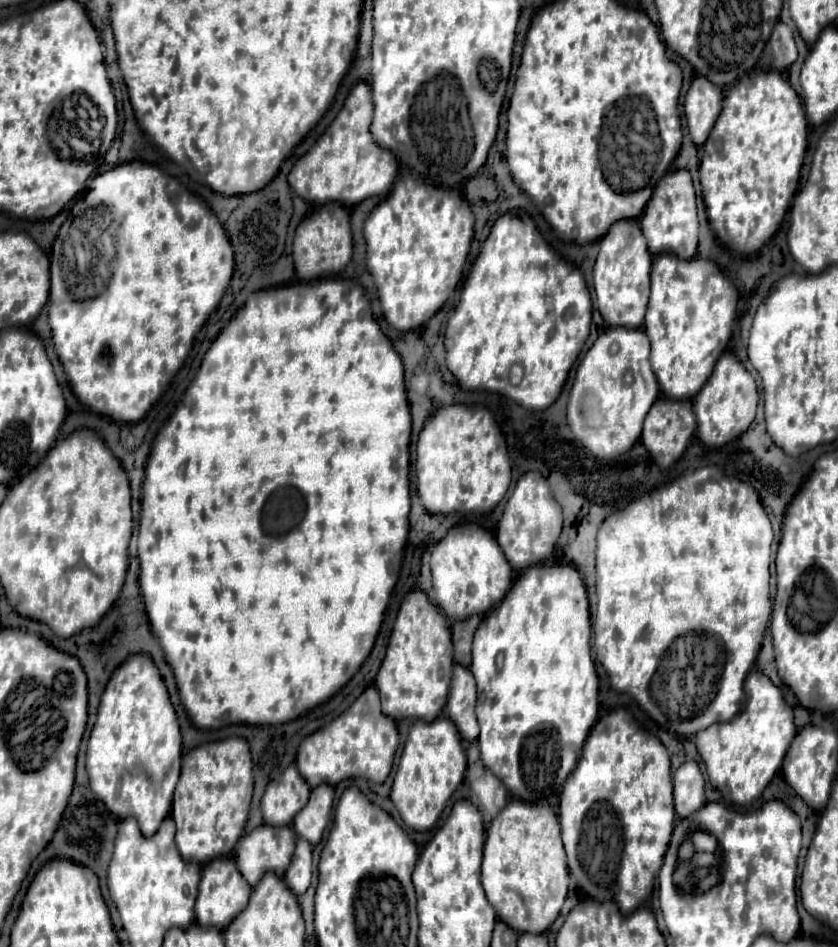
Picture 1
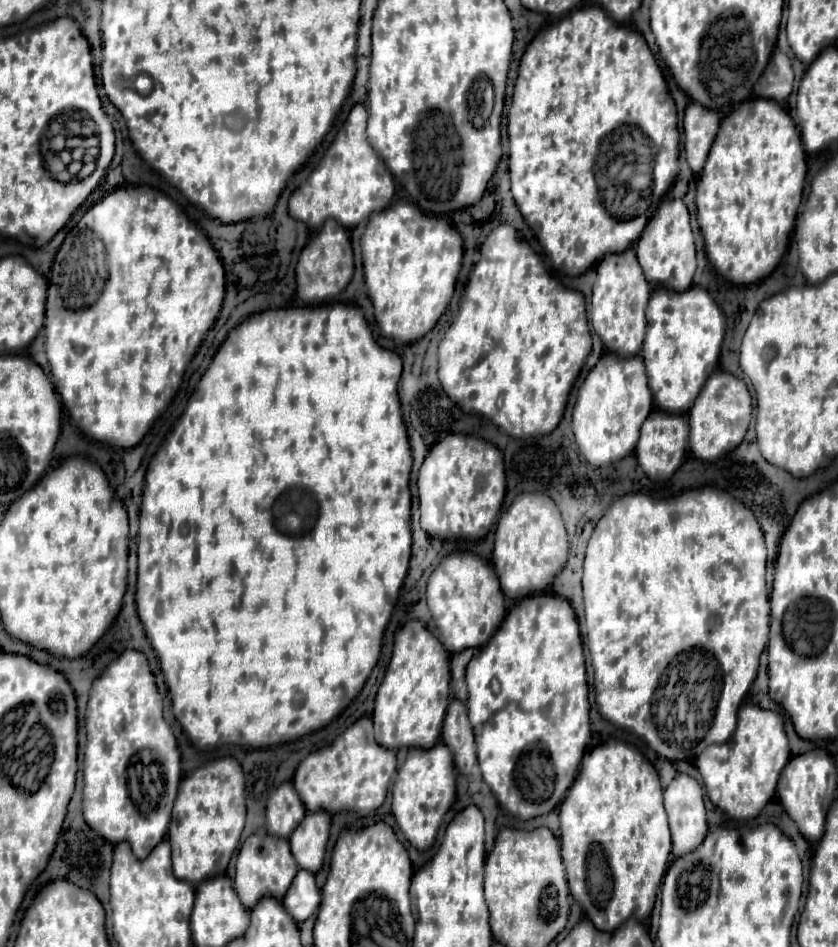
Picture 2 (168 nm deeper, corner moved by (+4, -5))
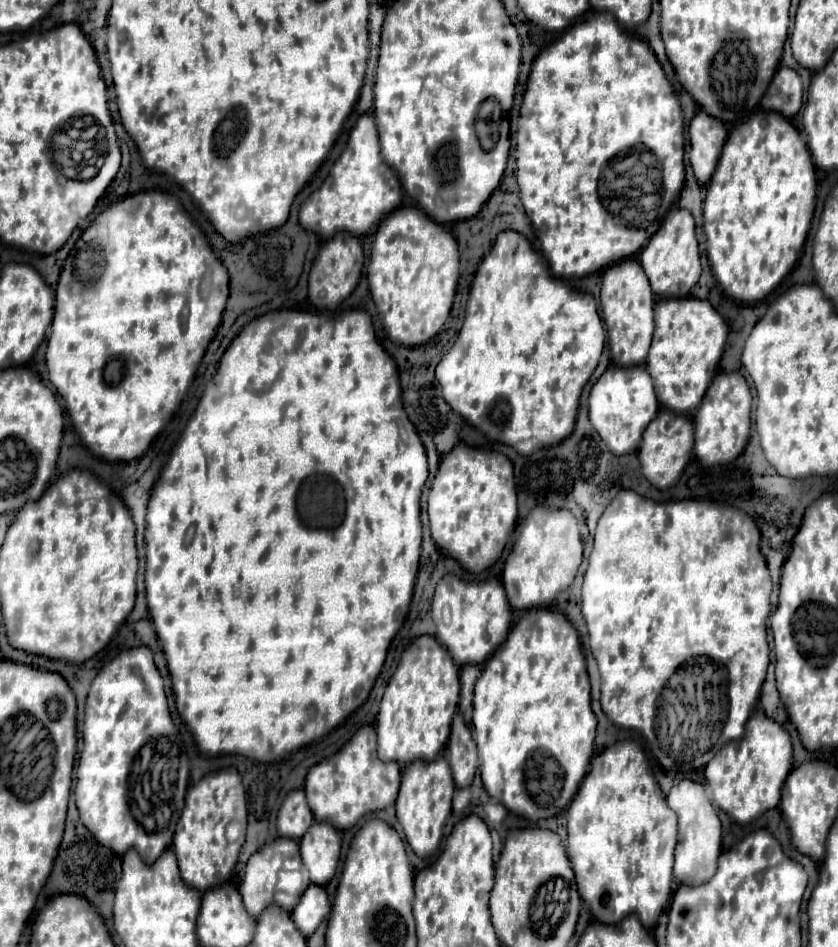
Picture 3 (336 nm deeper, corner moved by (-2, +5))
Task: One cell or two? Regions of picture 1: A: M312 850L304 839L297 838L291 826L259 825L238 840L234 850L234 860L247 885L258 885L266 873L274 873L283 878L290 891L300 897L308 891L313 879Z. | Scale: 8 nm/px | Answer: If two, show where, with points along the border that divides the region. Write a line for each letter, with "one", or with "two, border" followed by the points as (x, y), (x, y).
A: two, border (297, 838), (291, 860), (282, 875), (283, 877)

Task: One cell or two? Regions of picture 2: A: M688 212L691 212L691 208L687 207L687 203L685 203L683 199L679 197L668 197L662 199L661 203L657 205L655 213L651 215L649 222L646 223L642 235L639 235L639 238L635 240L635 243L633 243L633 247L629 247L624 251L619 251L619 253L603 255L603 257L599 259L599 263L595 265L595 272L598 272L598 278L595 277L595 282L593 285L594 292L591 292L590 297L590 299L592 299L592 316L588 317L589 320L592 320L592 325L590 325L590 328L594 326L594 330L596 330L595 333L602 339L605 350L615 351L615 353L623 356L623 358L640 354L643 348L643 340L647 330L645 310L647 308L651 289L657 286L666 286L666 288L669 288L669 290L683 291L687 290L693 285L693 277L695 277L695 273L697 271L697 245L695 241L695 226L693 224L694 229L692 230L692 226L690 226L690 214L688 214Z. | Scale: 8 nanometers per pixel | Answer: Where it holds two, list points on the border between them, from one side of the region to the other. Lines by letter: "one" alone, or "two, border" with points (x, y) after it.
A: two, border (633, 247), (638, 264), (641, 267), (641, 272), (652, 287)

